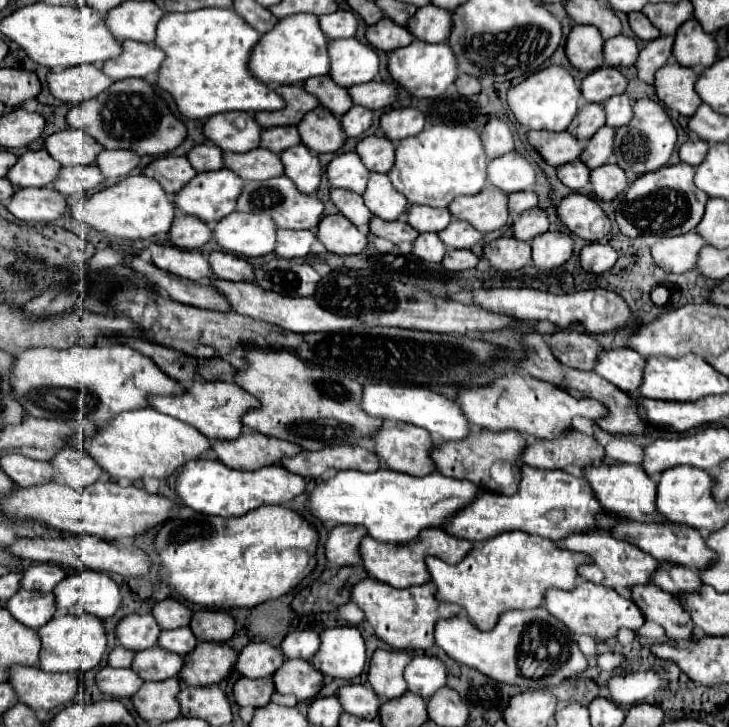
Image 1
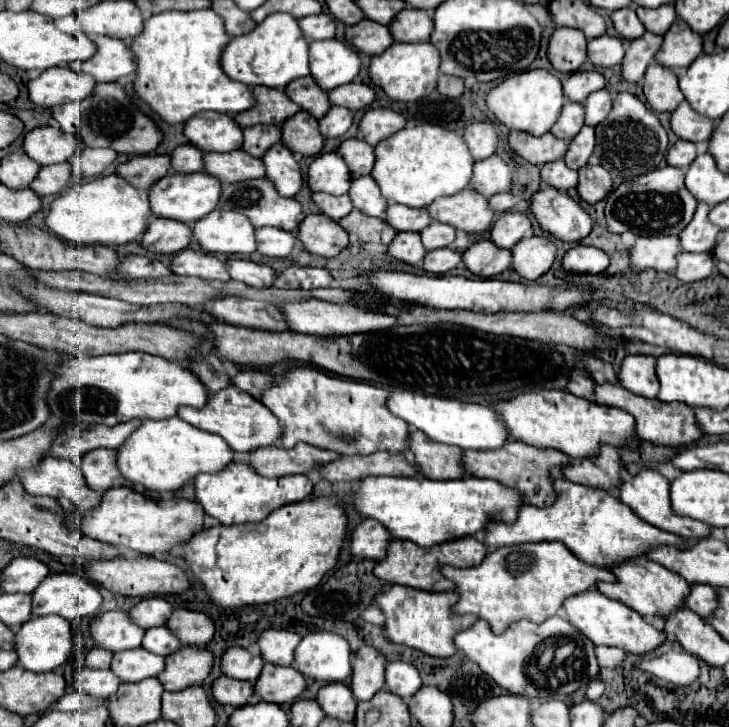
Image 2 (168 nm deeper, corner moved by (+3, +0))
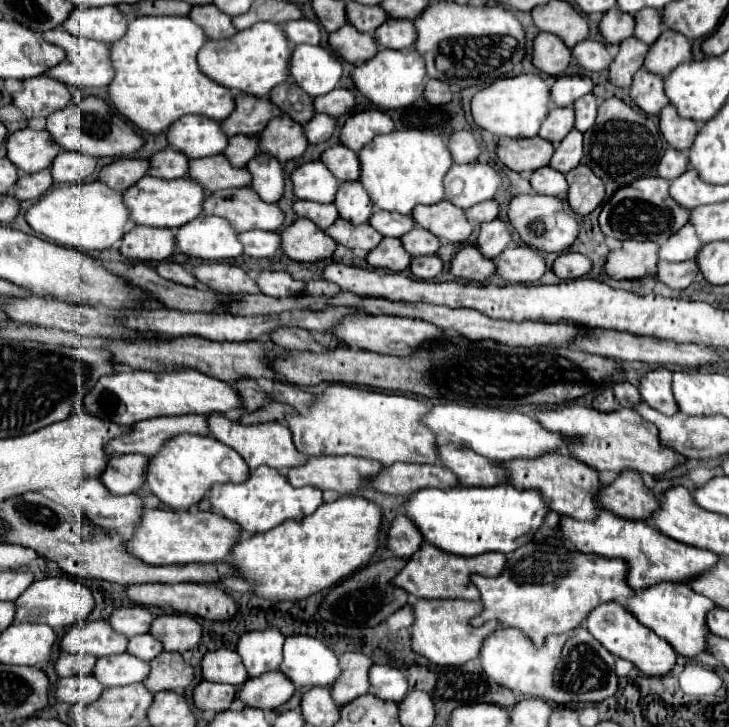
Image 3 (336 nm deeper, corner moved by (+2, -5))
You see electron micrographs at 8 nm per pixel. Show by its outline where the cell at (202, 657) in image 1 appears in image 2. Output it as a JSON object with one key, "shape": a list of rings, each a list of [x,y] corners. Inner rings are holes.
{"shape":[[[180,646],[174,654],[166,656],[166,668],[158,674],[164,690],[182,690],[202,684],[214,664],[212,652],[196,646]]]}

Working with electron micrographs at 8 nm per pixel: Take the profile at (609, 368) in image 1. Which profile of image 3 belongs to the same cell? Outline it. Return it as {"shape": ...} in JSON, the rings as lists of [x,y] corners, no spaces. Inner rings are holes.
{"shape":[[[657,367],[639,377],[639,393],[641,399],[663,415],[673,415],[677,411],[677,403],[671,391],[671,371],[665,367]]]}

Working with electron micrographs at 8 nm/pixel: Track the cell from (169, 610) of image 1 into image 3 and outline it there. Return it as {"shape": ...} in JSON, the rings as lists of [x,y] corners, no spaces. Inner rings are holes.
{"shape":[[[141,605],[121,607],[121,609],[113,611],[113,615],[109,617],[111,627],[117,633],[123,633],[127,637],[135,637],[135,635],[147,633],[153,619],[155,619],[155,615],[147,607],[141,607]]]}

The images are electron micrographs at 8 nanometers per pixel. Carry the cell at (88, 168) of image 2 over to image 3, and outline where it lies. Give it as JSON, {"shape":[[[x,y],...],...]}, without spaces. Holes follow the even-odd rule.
{"shape":[[[63,151],[51,165],[51,173],[55,183],[83,183],[97,167],[95,157],[87,157],[85,153]]]}

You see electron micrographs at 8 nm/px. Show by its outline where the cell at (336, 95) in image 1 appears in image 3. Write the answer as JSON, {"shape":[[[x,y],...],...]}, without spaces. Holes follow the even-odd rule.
{"shape":[[[283,83],[277,85],[271,91],[269,97],[279,109],[283,109],[283,113],[287,113],[293,121],[297,121],[299,125],[307,125],[307,121],[311,121],[311,117],[315,115],[313,109],[313,97],[309,97],[299,85],[295,83]]]}

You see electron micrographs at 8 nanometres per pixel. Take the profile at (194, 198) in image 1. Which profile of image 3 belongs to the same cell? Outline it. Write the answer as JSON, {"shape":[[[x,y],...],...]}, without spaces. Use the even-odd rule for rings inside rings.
{"shape":[[[145,175],[137,185],[127,189],[123,197],[125,197],[125,205],[131,211],[131,223],[179,229],[203,213],[203,201],[207,195],[205,189],[199,183],[195,183],[191,177],[167,181]]]}

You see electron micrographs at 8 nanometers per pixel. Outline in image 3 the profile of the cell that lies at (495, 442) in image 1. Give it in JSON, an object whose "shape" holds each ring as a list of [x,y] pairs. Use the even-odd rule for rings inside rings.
{"shape":[[[547,453],[537,459],[515,459],[515,461],[505,461],[505,463],[501,461],[497,465],[509,473],[507,477],[509,485],[521,491],[537,489],[543,501],[547,503],[547,507],[551,511],[557,511],[559,515],[569,515],[581,521],[591,521],[595,513],[599,511],[599,503],[595,503],[595,493],[601,489],[599,473],[573,457]]]}

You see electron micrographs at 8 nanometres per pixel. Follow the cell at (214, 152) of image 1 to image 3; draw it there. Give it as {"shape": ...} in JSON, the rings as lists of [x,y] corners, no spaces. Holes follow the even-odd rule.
{"shape":[[[167,147],[159,153],[155,153],[149,159],[149,163],[151,163],[149,175],[153,175],[153,177],[159,177],[159,179],[189,177],[189,159],[173,147]]]}

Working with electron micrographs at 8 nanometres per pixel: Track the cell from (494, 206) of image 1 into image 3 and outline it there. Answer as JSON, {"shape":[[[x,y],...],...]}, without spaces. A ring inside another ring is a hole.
{"shape":[[[451,201],[435,205],[417,205],[413,219],[419,227],[435,233],[445,243],[463,243],[473,233],[473,223],[467,221],[465,211],[455,207]]]}

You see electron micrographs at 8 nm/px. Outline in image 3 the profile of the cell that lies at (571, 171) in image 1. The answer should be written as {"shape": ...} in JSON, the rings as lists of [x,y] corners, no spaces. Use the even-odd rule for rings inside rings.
{"shape":[[[549,165],[533,171],[531,187],[539,195],[553,195],[553,197],[559,197],[559,199],[567,197],[567,179],[565,179],[565,175],[551,169]]]}

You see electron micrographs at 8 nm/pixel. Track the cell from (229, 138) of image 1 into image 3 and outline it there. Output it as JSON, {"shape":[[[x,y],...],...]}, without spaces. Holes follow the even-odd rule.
{"shape":[[[181,117],[171,125],[167,139],[189,159],[221,155],[229,141],[223,129],[219,129],[219,123],[207,121],[207,117]]]}

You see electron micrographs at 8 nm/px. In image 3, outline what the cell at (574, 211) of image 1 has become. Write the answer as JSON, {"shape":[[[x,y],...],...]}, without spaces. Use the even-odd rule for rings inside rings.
{"shape":[[[539,193],[513,197],[509,205],[509,223],[521,235],[525,245],[547,253],[551,251],[561,253],[569,249],[581,231],[581,223],[575,219],[575,215],[567,209],[567,205],[561,199],[539,195]]]}

